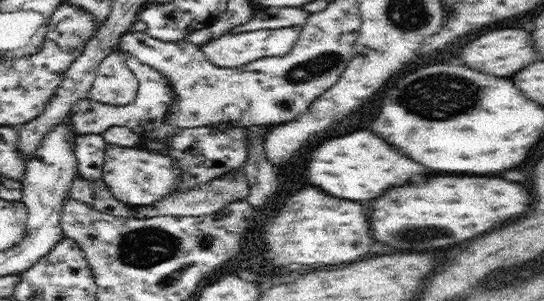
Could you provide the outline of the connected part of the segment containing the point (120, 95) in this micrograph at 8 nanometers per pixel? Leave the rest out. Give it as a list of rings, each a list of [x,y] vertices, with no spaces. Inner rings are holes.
[[[112,53],[108,59],[104,59],[90,97],[114,107],[126,107],[134,103],[138,97],[138,77],[134,75],[126,55]]]

